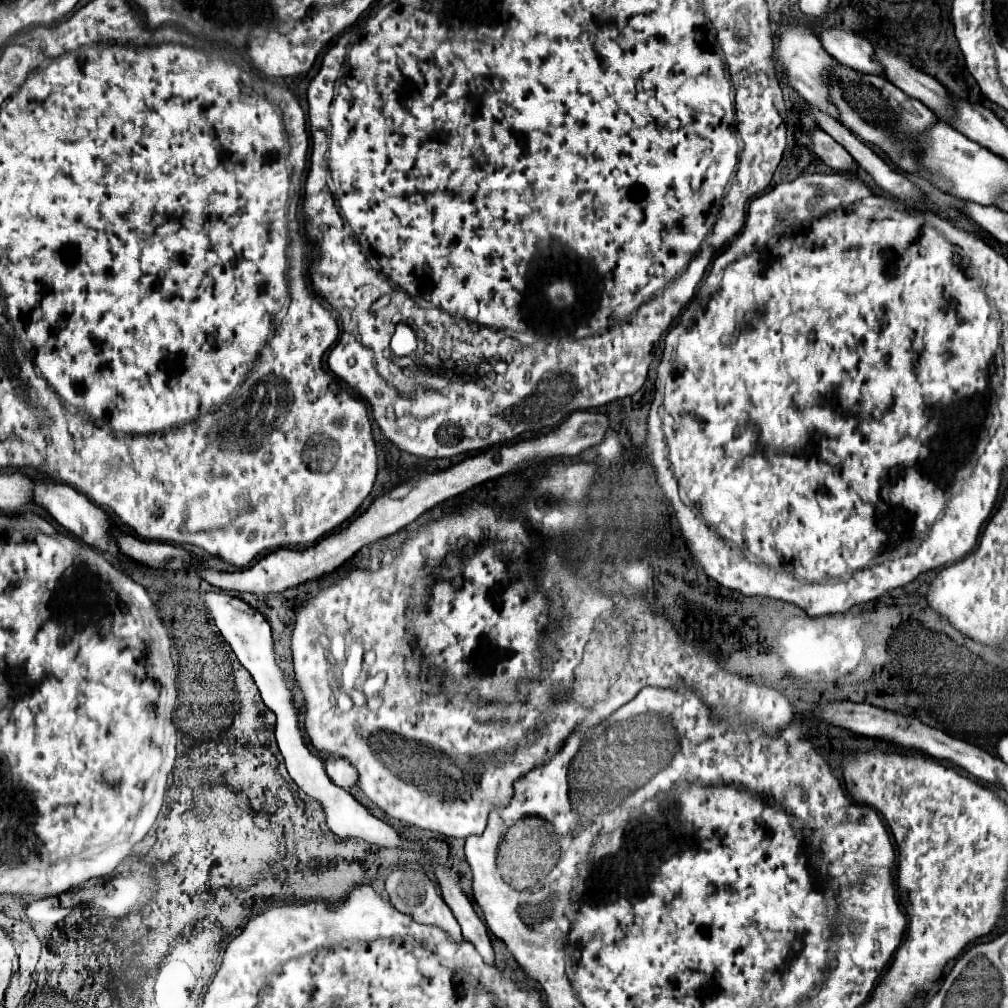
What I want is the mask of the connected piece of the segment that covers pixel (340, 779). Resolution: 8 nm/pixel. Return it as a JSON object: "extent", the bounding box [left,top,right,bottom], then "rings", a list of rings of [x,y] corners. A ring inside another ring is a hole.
{"extent":[326,758,358,790],"rings":[[[326,758],[326,772],[334,784],[338,784],[344,790],[352,790],[358,782],[358,772],[354,766],[350,766],[346,760],[340,758]]]}

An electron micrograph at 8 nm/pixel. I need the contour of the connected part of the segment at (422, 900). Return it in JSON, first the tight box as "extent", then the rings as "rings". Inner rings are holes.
{"extent":[386,870,462,942],"rings":[[[394,870],[388,878],[386,878],[386,892],[390,896],[390,902],[404,914],[410,914],[416,922],[420,924],[432,924],[442,928],[452,940],[460,942],[462,934],[460,934],[460,926],[456,922],[456,918],[452,916],[450,908],[446,906],[446,902],[440,896],[440,890],[436,890],[436,886],[430,882],[430,878],[424,872],[414,872],[414,870]]]}

